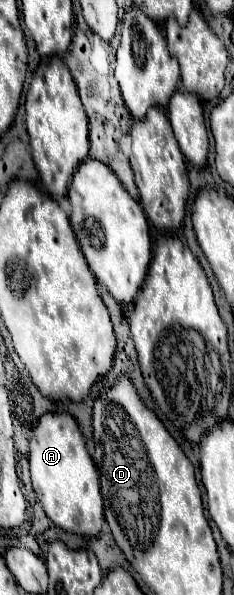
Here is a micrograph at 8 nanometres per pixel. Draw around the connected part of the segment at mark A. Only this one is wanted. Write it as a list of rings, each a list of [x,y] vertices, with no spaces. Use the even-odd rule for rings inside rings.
[[[45,413],[37,421],[29,439],[29,471],[37,499],[57,527],[87,539],[99,535],[105,523],[99,473],[85,447],[77,421],[69,413]]]

